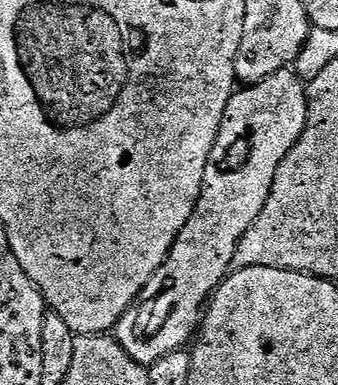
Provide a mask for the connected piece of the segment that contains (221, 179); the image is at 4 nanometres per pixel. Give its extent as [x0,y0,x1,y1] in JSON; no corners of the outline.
[122,67,307,347]

